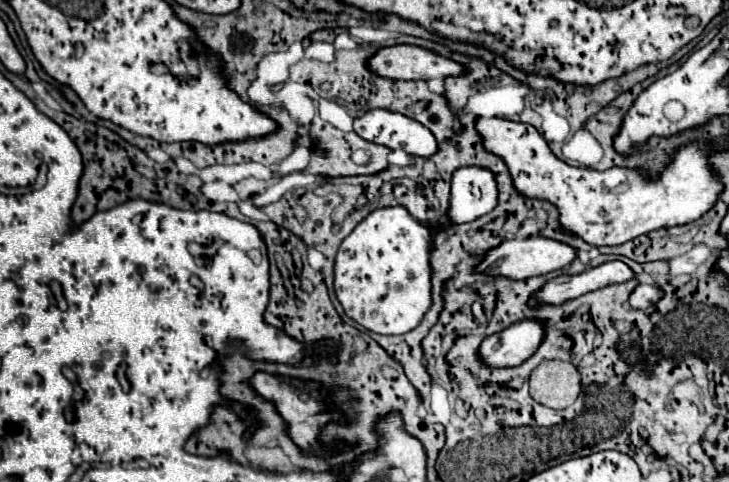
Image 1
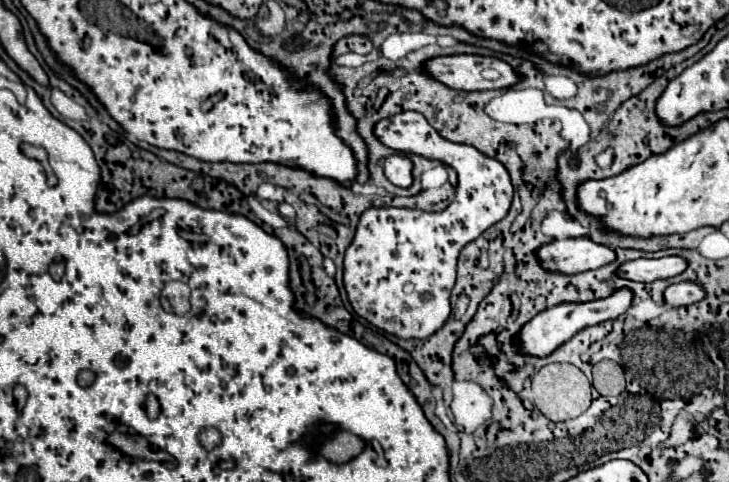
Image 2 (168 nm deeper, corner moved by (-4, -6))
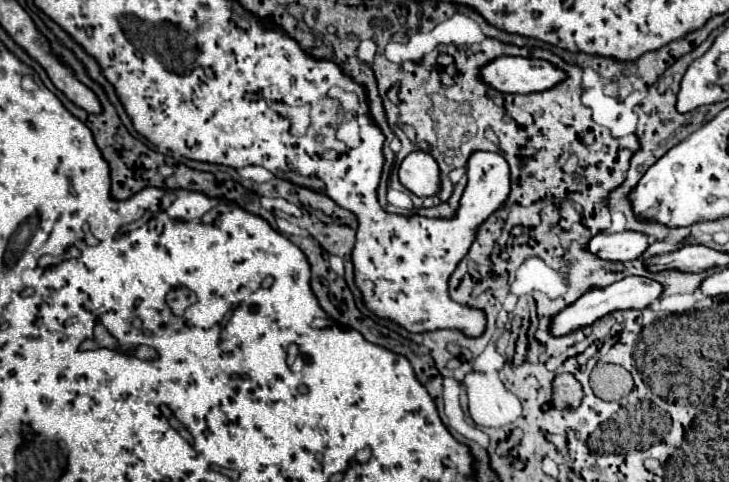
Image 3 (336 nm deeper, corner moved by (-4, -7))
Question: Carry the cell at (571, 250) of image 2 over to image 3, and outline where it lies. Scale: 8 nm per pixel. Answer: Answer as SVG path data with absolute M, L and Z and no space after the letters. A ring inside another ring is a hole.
M637 231L599 233L589 241L591 253L607 261L631 261L641 257L649 247L649 237Z

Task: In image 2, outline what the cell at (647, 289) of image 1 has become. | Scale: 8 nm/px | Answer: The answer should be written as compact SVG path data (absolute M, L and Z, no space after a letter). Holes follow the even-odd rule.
M679 282L679 284L671 284L671 286L665 288L663 302L667 306L679 308L679 306L695 304L703 296L705 296L705 292L703 292L703 288L699 284L695 284L695 282Z

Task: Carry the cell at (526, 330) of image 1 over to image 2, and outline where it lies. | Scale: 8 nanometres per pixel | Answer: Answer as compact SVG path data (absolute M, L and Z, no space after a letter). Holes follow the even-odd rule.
M625 288L617 290L613 296L609 296L605 300L595 300L595 302L585 302L585 304L557 304L549 310L539 312L535 318L531 318L515 336L515 346L517 346L519 354L523 354L523 356L545 358L555 348L559 348L565 340L569 340L575 332L579 332L581 328L619 318L629 308L629 304L631 304L631 292ZM523 332L527 332L527 336Z

